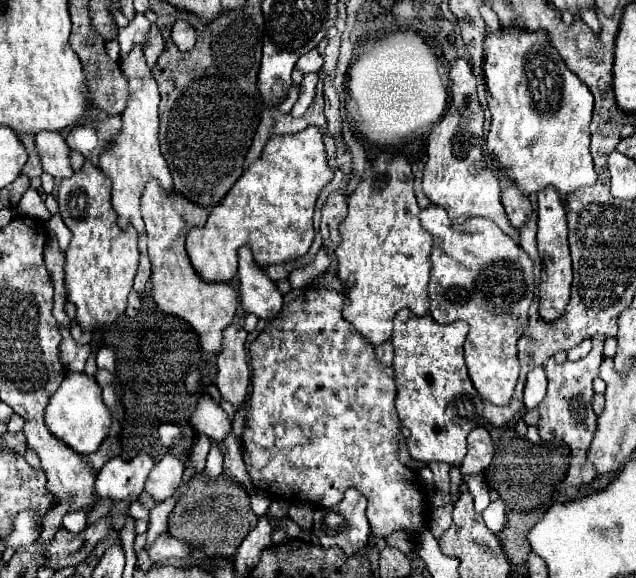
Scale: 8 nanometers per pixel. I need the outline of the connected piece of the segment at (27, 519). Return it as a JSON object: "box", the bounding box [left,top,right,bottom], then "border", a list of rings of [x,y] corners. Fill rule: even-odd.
{"box":[2,510,42,550],"border":[[[24,510],[14,518],[14,530],[8,538],[4,538],[2,542],[6,546],[12,546],[14,550],[32,544],[34,540],[38,540],[42,526],[38,524],[38,512],[32,510]]]}

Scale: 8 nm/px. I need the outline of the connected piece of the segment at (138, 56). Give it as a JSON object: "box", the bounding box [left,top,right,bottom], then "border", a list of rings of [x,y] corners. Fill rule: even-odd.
{"box":[100,46,172,234],"border":[[[134,46],[132,52],[126,56],[126,60],[120,64],[124,76],[130,82],[130,100],[126,110],[122,112],[122,132],[110,150],[102,152],[100,156],[100,168],[104,174],[110,176],[112,180],[112,208],[118,214],[118,224],[120,228],[134,226],[138,234],[146,234],[142,214],[140,214],[140,198],[146,188],[146,182],[154,178],[160,188],[166,194],[172,194],[172,176],[168,172],[166,160],[160,152],[160,142],[158,142],[158,104],[160,104],[160,92],[158,84],[152,78],[152,72],[144,60],[142,48]]]}

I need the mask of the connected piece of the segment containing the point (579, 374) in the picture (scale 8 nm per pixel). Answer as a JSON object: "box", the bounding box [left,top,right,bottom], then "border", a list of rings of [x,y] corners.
{"box":[538,336,604,450],"border":[[[596,336],[594,346],[588,356],[580,358],[578,362],[556,362],[550,358],[546,362],[546,378],[548,378],[548,392],[542,404],[538,406],[540,420],[538,420],[538,434],[542,440],[562,440],[568,448],[572,450],[588,450],[590,442],[596,432],[596,414],[592,410],[592,380],[598,376],[598,368],[604,360],[602,348],[604,348],[604,338]]]}

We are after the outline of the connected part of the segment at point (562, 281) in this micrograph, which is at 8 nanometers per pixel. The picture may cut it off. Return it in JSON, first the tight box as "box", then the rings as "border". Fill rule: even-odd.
{"box":[538,188,572,322],"border":[[[546,188],[538,194],[538,254],[542,260],[542,278],[540,278],[540,318],[552,322],[556,320],[570,298],[572,286],[572,260],[568,250],[568,226],[566,226],[566,210],[554,188]]]}

